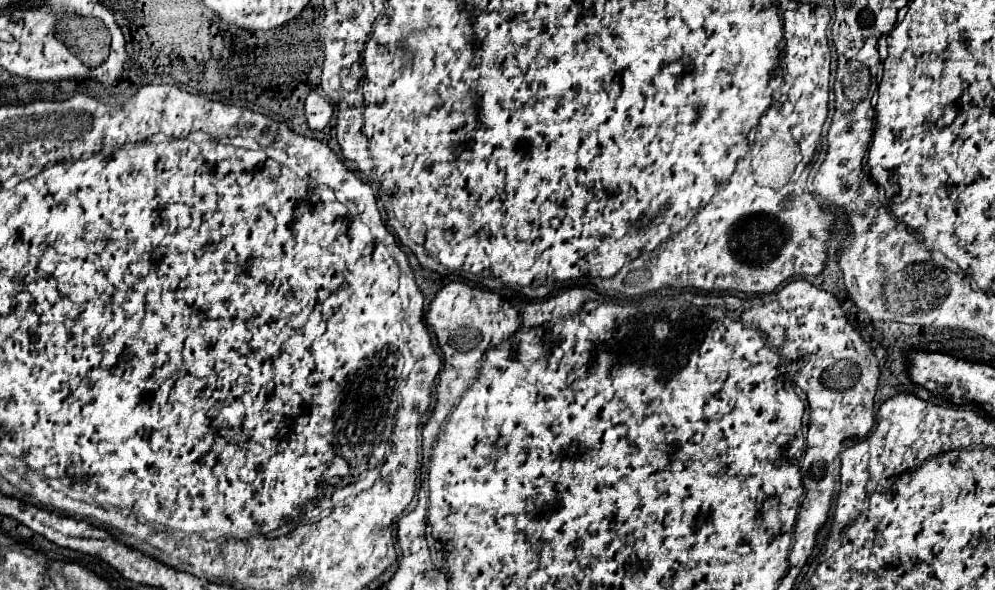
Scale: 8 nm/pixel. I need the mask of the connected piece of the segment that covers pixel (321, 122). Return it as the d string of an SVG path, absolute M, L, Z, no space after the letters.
M309 95L305 99L305 117L309 119L309 127L313 131L323 131L329 125L331 115L333 115L333 107L325 97Z

